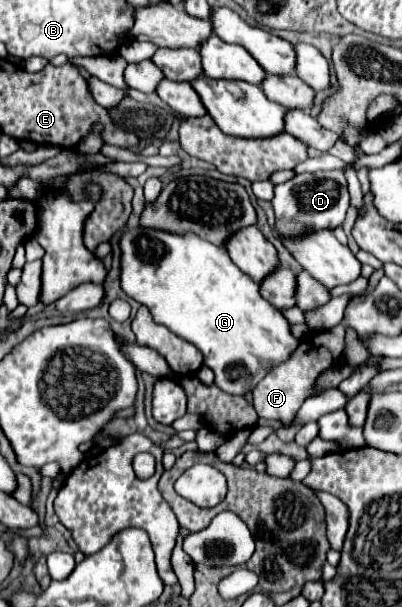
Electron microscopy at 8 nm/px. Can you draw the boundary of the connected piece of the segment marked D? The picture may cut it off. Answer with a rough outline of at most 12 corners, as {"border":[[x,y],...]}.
{"border":[[342,172],[274,186],[276,234],[298,238],[344,222]]}

